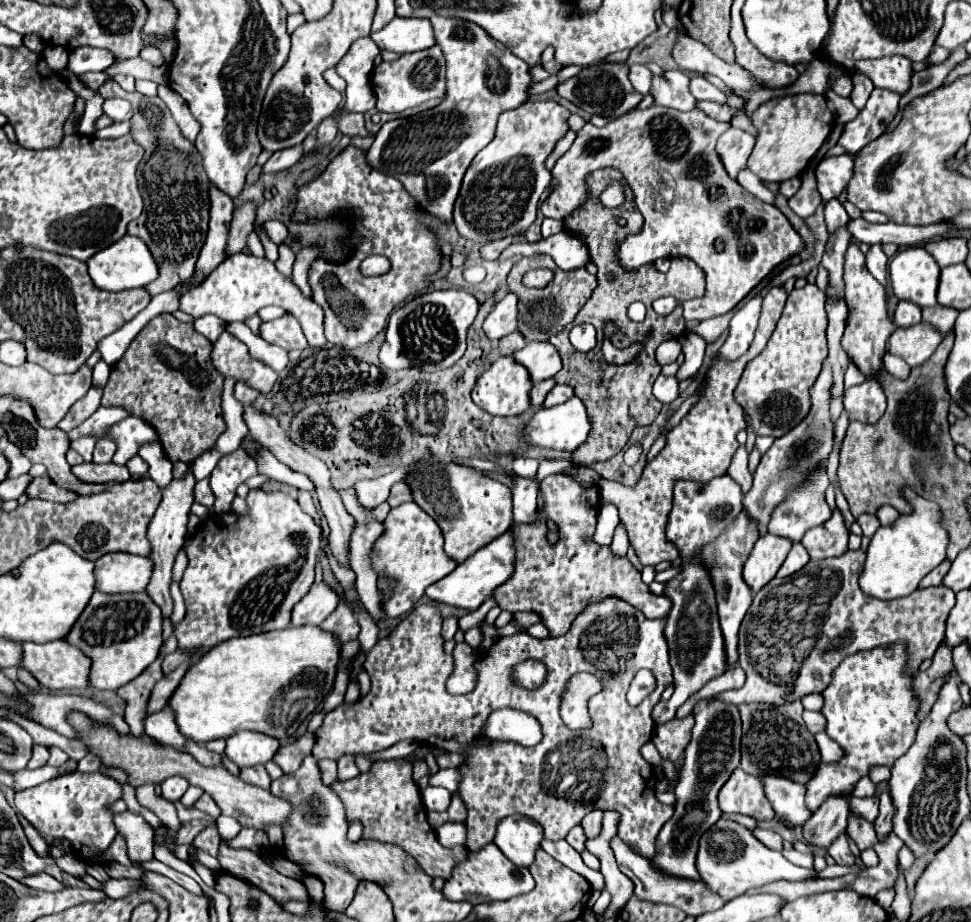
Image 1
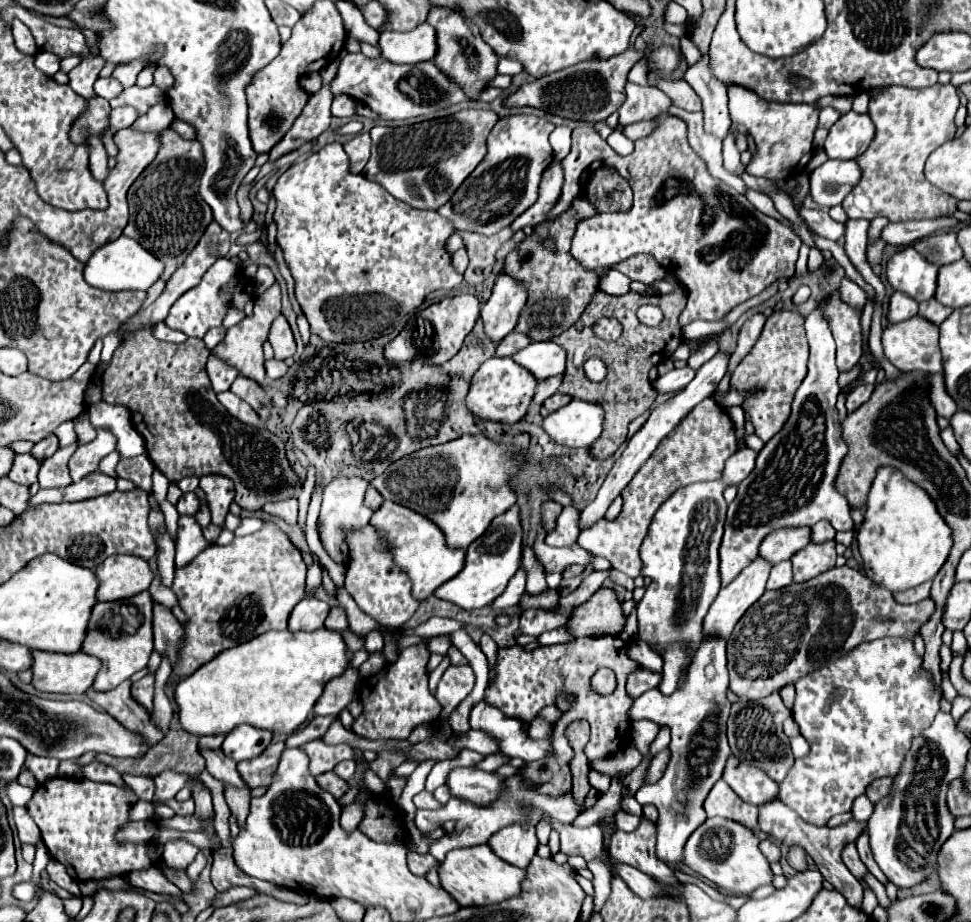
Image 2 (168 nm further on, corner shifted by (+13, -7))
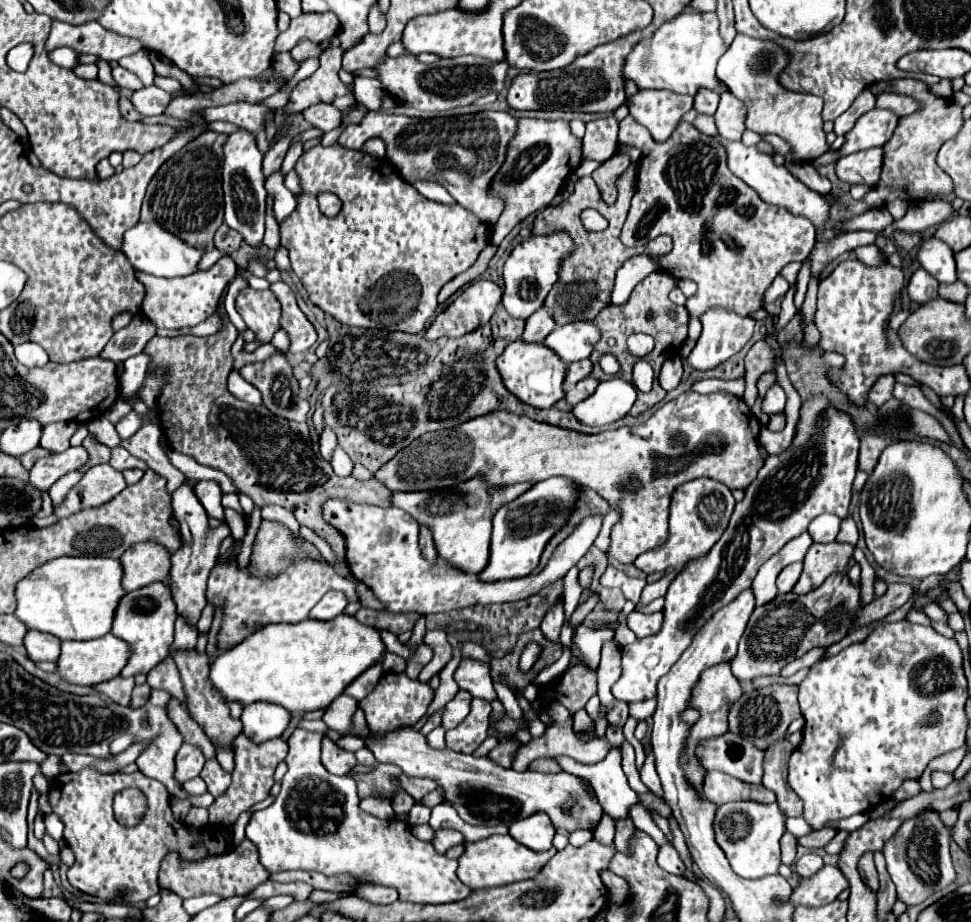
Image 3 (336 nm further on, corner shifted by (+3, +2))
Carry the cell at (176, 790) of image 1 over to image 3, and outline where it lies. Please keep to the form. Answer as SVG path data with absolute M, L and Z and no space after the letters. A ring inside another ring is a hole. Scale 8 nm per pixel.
M183 743L181 749L177 751L175 763L177 763L175 779L179 783L185 783L185 781L189 781L201 773L201 769L205 765L205 755L203 755L201 747L191 745L191 743Z

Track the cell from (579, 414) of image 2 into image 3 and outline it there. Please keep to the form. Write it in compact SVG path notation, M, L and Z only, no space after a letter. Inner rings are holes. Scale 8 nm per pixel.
M613 377L609 381L601 381L589 399L573 407L573 413L589 427L611 425L629 413L637 393L639 391L631 381Z

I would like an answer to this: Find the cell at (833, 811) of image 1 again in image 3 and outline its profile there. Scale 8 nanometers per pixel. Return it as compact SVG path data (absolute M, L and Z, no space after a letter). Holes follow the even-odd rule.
M807 853L805 857L797 859L797 863L795 863L795 873L799 875L799 879L807 879L807 877L815 875L821 867L823 867L823 859L817 857L815 853Z

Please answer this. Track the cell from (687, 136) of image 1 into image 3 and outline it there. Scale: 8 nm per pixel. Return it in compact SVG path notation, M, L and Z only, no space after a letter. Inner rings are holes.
M613 115L591 121L587 123L583 137L583 157L595 161L609 159L619 141L617 129L619 139L627 139L631 141L627 145L641 149L637 193L631 201L621 241L627 247L639 247L655 239L659 233L667 233L673 237L673 249L669 255L663 255L659 263L645 253L627 259L617 271L611 303L627 303L625 299L629 299L637 283L653 271L664 270L675 279L693 279L697 283L699 289L695 297L687 299L689 313L697 313L697 317L705 307L729 307L739 315L759 311L765 305L763 293L769 289L777 273L791 261L807 259L815 243L811 221L803 215L785 211L785 207L765 203L747 183L741 183L741 179L729 171L721 143L685 121L665 143L653 143L647 129L631 115L627 115L621 125Z

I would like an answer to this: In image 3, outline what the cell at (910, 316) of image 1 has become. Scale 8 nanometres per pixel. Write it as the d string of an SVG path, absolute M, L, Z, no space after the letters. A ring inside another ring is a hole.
M917 269L909 281L907 293L915 303L923 305L923 303L939 297L937 289L939 289L939 281L933 275L929 275L925 269Z

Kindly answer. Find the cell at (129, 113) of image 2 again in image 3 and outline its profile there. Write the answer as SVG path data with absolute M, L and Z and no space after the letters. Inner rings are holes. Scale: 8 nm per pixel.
M151 85L151 87L143 87L143 89L135 91L131 101L133 101L135 109L143 115L163 115L165 107L171 101L171 95L159 87Z

